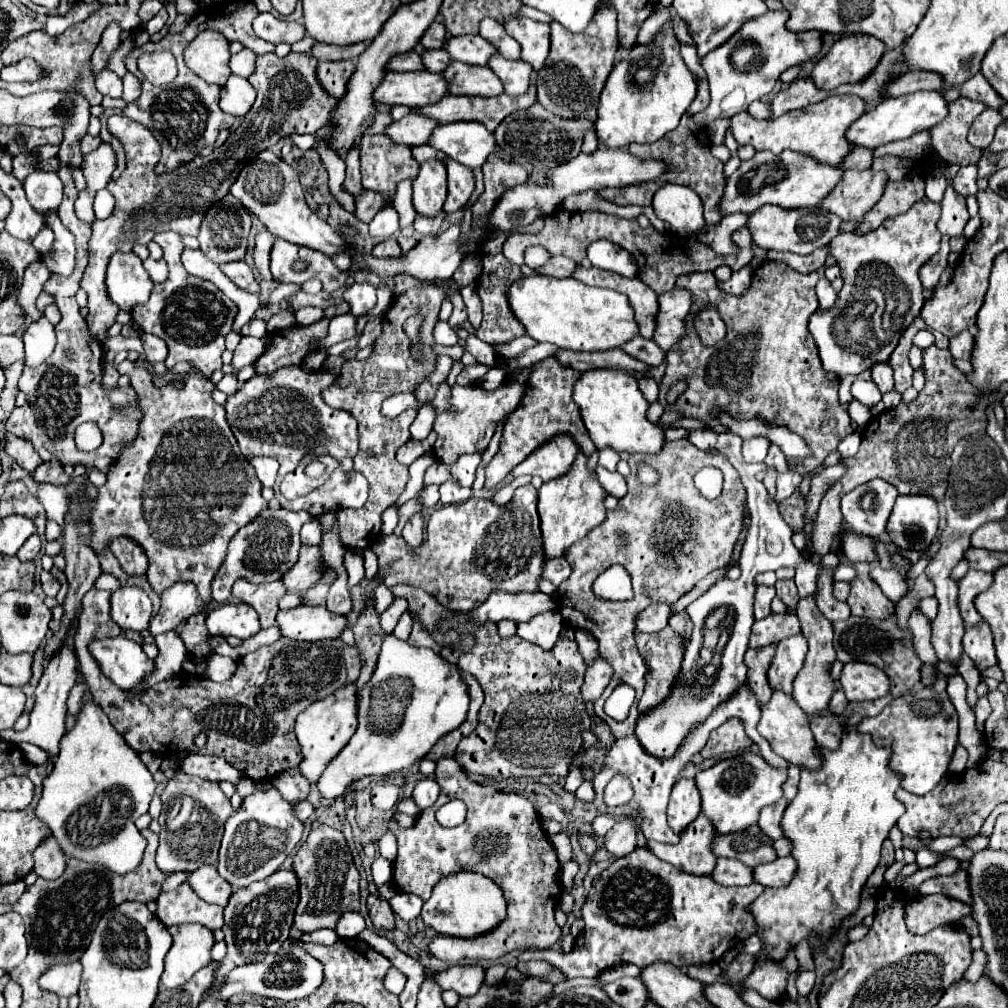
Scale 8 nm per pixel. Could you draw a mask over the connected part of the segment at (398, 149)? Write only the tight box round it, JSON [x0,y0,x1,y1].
[362,134,418,204]

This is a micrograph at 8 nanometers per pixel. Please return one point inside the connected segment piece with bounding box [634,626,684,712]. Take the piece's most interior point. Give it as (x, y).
(662, 651)

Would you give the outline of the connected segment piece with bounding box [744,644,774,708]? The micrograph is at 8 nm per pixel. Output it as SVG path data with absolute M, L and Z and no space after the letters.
M774 644L770 648L756 648L756 650L748 650L744 660L748 666L748 678L750 678L750 690L754 692L758 706L762 708L764 704L768 704L770 696L772 696L772 688L770 684L766 684L766 668L770 666L770 660L774 656Z

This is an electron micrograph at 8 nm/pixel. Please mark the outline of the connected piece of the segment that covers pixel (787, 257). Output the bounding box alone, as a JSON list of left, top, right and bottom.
[750,246,830,274]

